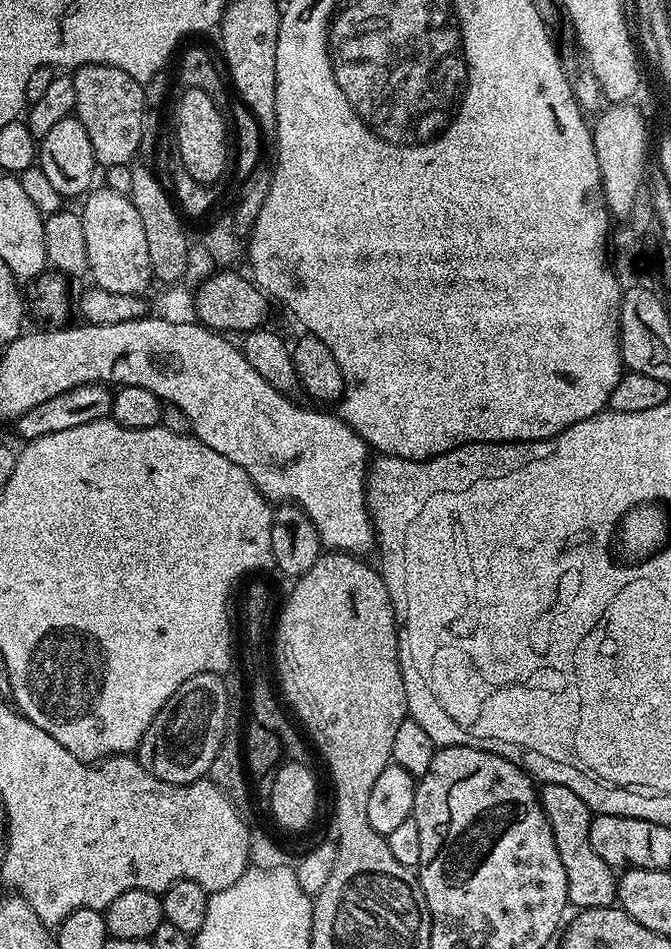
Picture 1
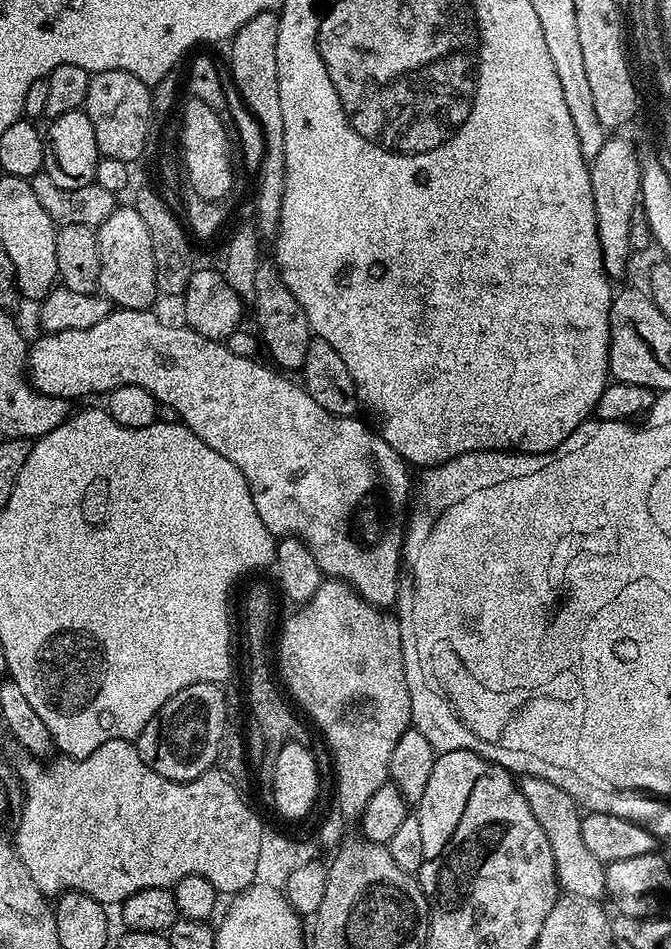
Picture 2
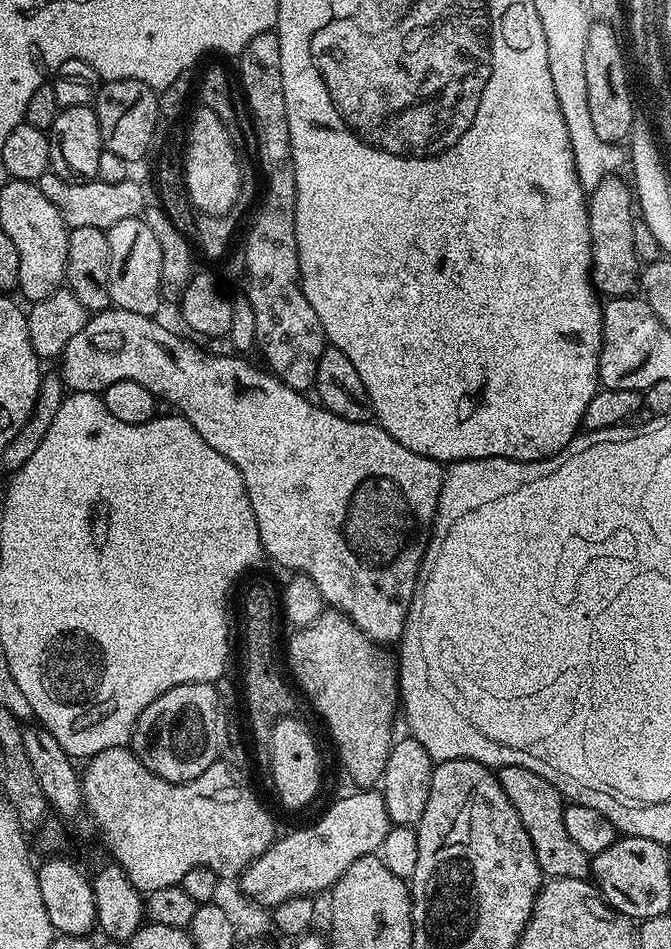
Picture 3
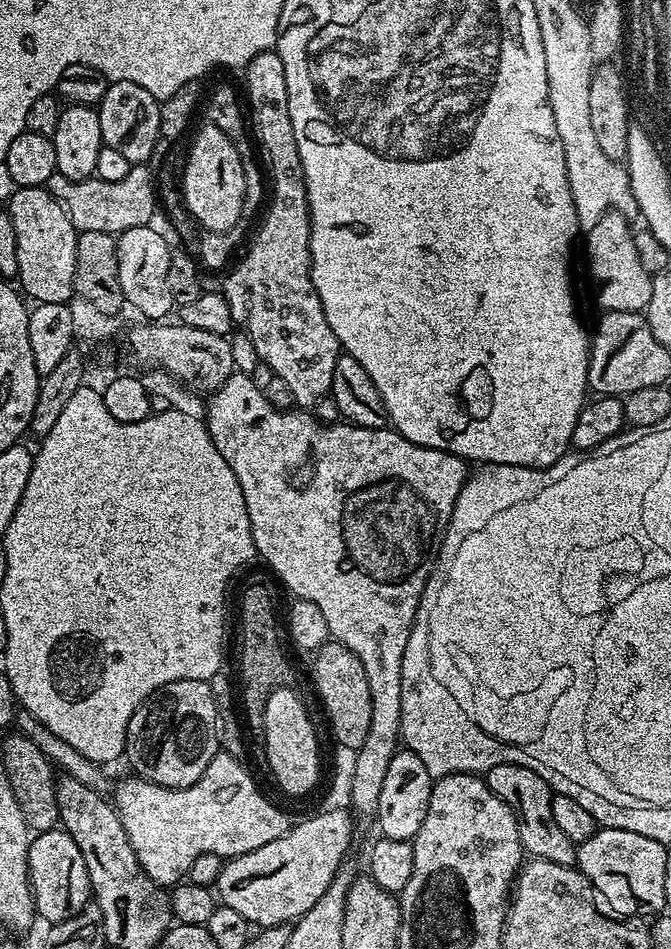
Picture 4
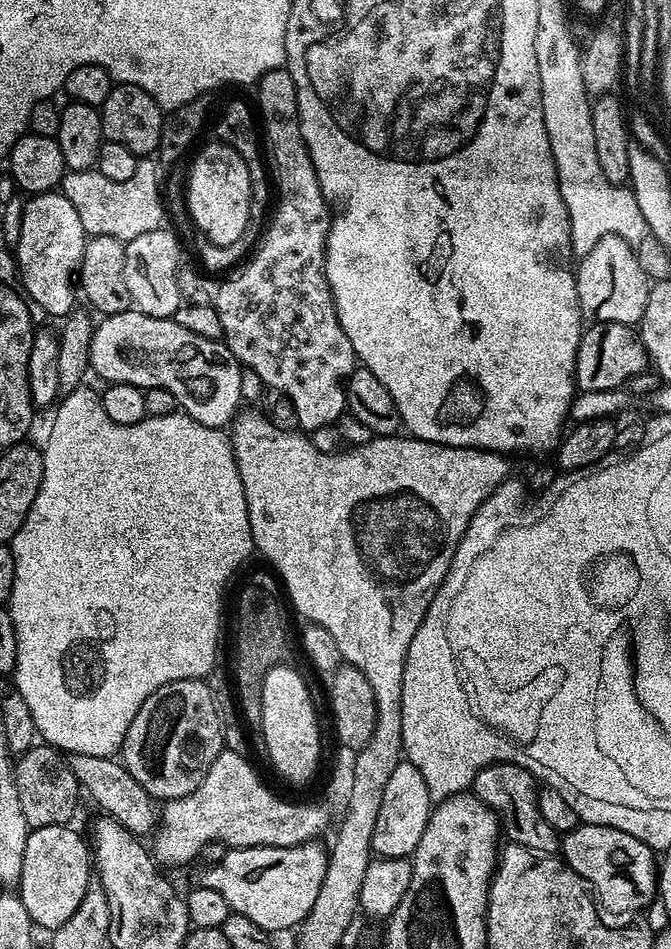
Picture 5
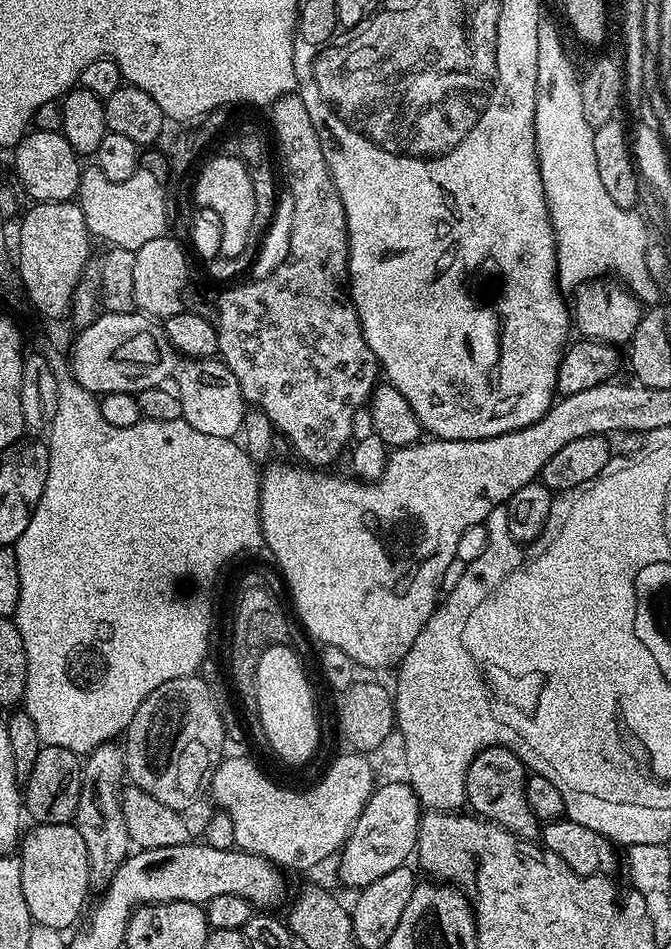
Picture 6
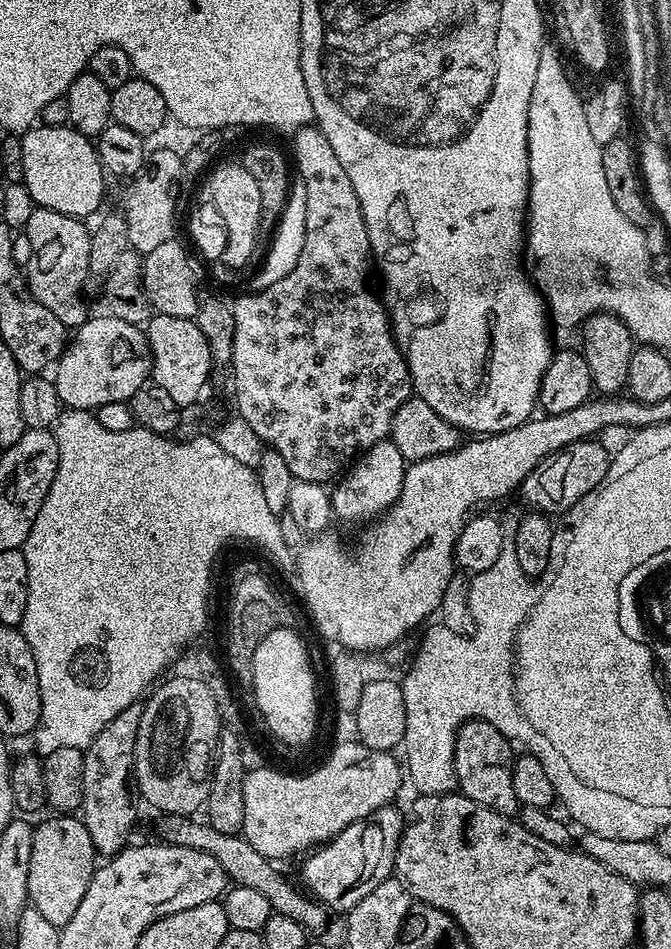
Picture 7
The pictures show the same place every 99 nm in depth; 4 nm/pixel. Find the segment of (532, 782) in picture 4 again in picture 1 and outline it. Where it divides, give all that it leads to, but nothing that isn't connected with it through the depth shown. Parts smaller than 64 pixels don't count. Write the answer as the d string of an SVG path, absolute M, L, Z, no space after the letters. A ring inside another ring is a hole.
M544 784L539 789L540 805L550 822L550 830L554 834L554 846L558 846L558 858L562 858L562 866L566 869L566 894L569 905L573 909L610 908L617 903L617 873L602 858L598 858L594 846L590 846L588 831L594 815L591 808L570 786Z

